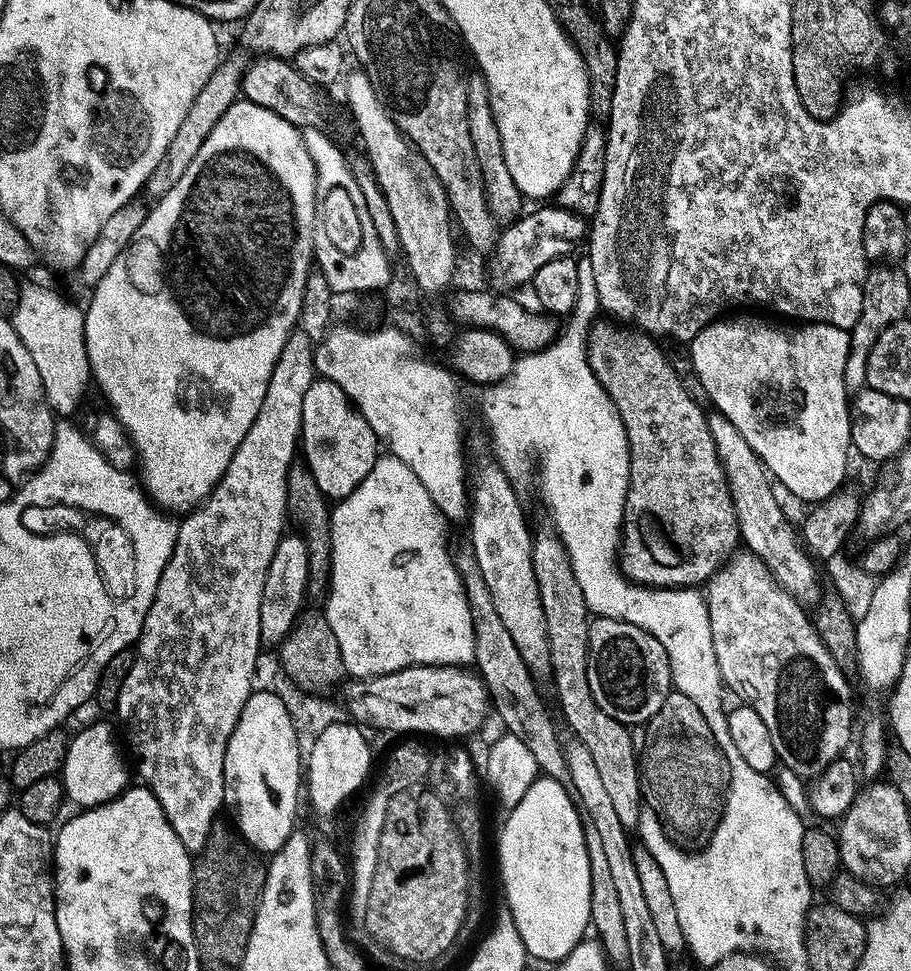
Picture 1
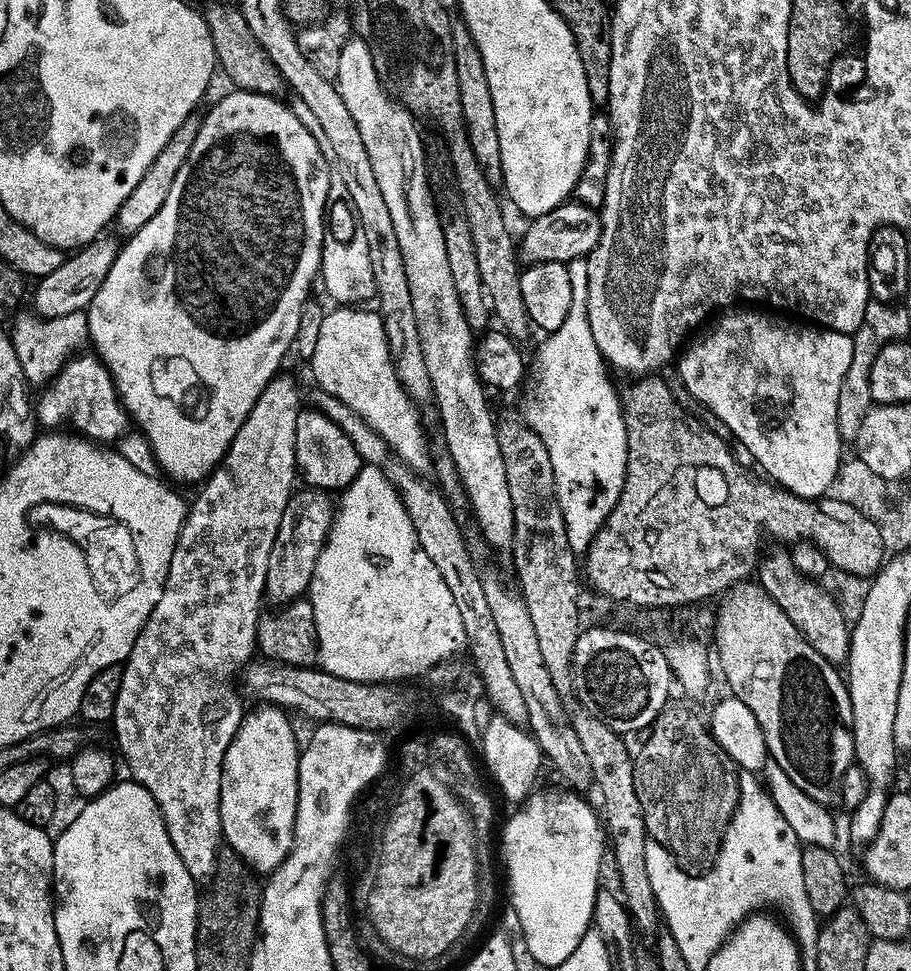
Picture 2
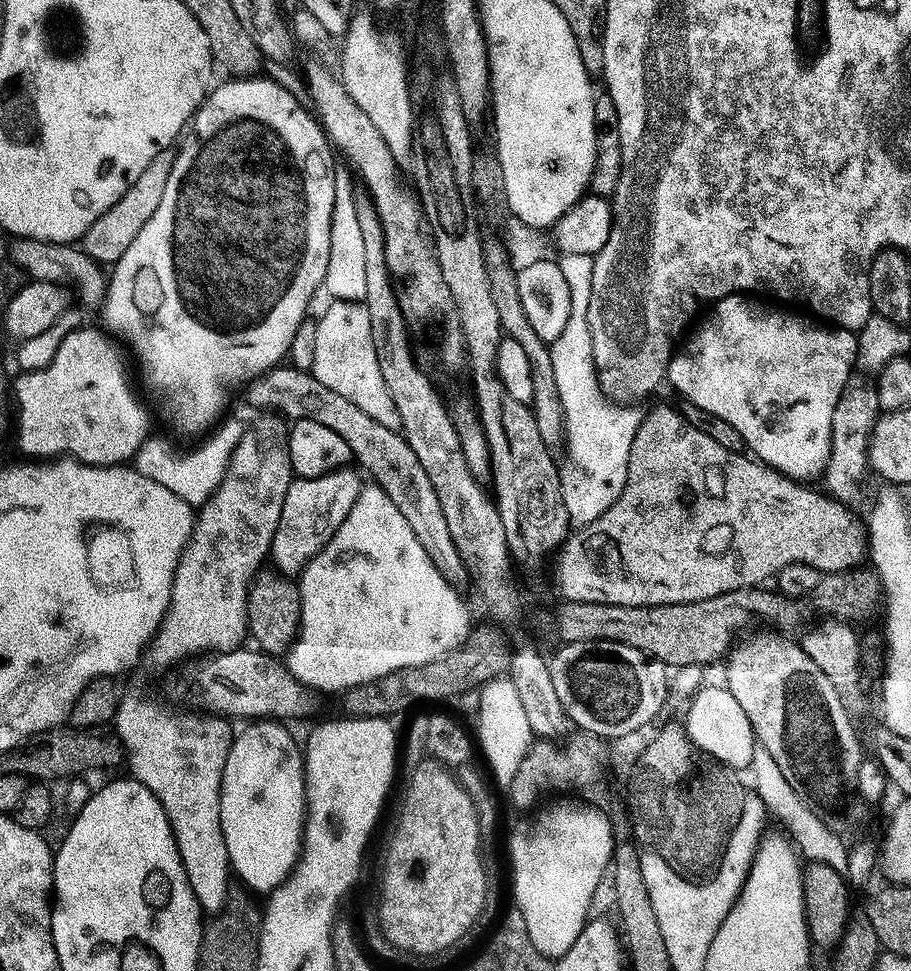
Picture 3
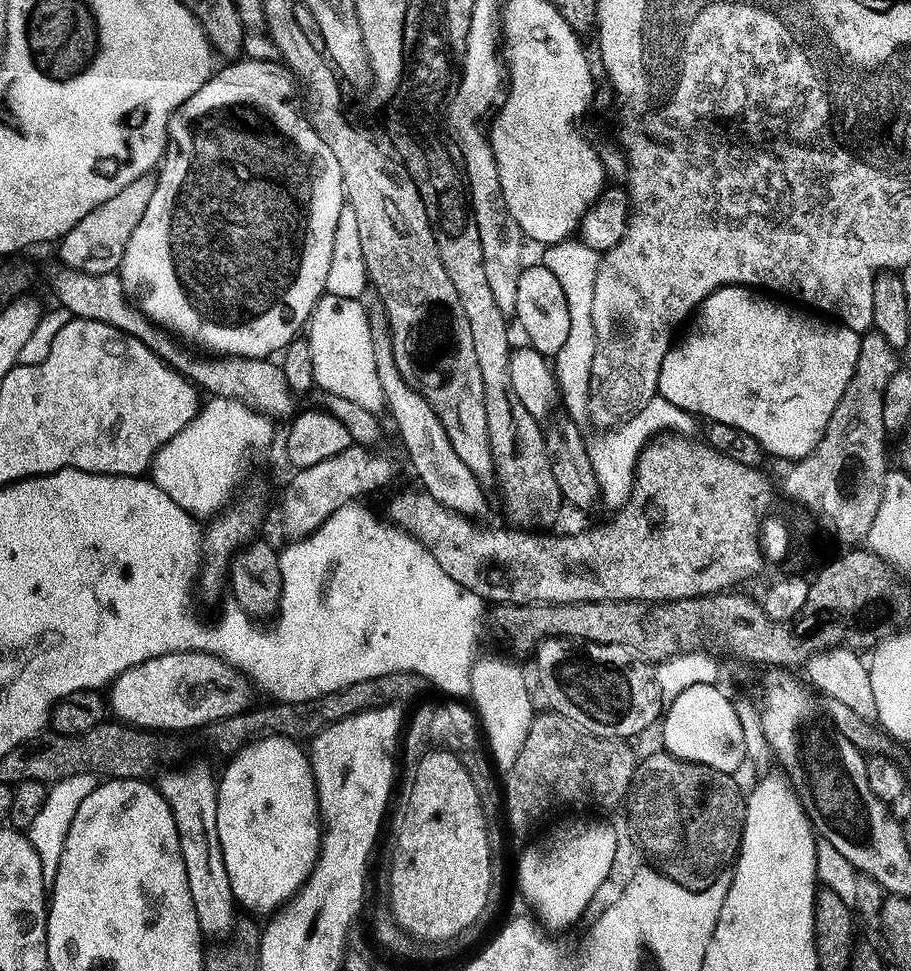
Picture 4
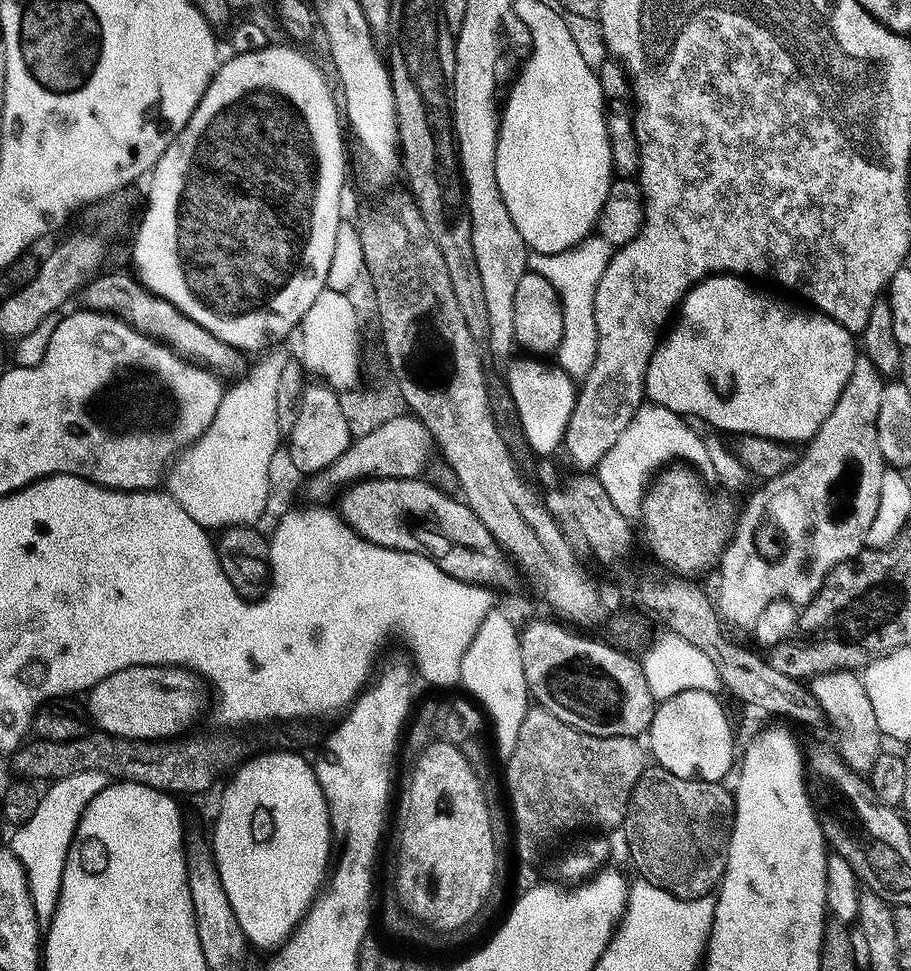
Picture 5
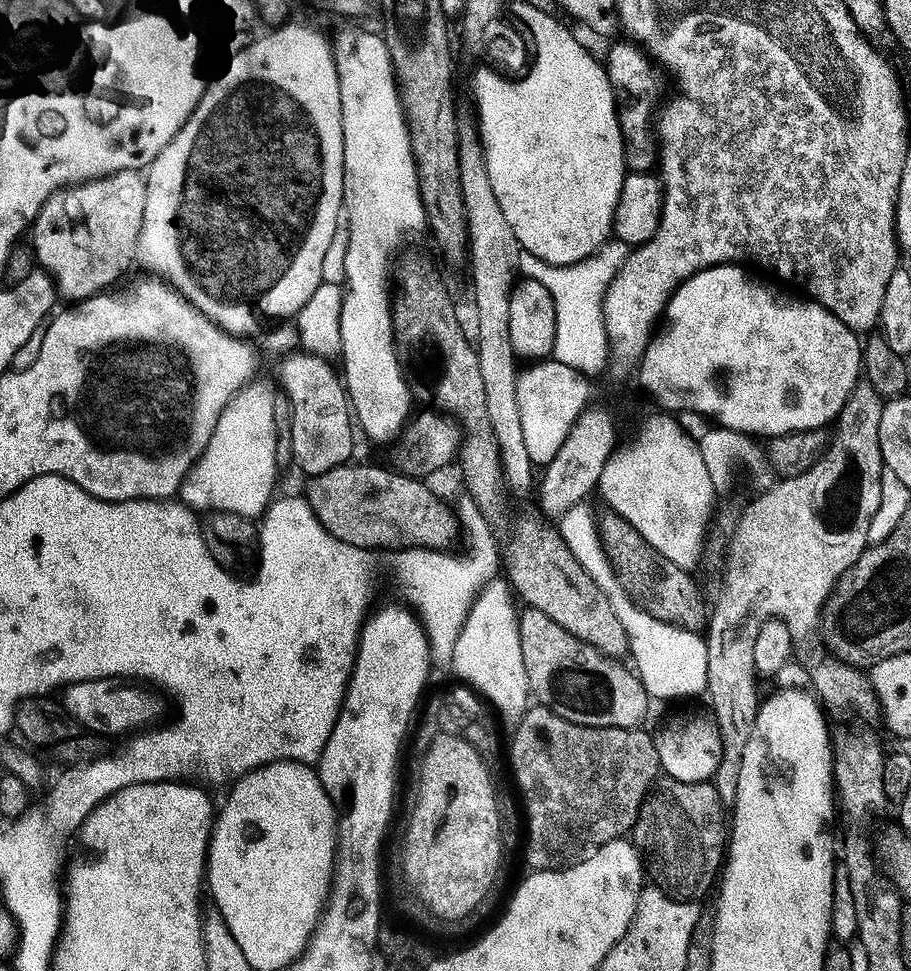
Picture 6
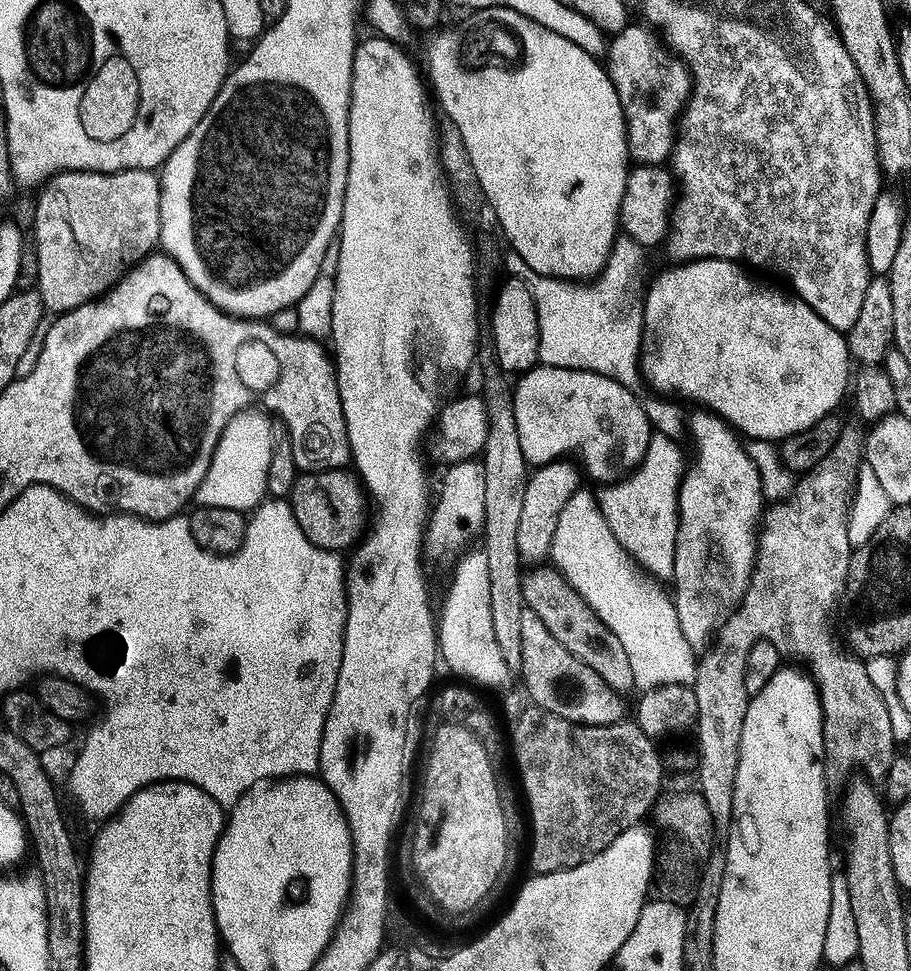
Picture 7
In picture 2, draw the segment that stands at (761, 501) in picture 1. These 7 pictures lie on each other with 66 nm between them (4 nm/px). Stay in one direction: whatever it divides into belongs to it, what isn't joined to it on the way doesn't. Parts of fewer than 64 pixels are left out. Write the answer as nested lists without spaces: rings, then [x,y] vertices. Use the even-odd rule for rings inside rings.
[[[791,551],[772,552],[763,557],[758,564],[758,583],[767,588],[770,595],[780,604],[780,609],[798,626],[798,630],[808,639],[810,646],[822,654],[831,664],[840,666],[847,661],[852,637],[850,625],[842,616],[835,597],[815,579],[809,578],[796,569]]]

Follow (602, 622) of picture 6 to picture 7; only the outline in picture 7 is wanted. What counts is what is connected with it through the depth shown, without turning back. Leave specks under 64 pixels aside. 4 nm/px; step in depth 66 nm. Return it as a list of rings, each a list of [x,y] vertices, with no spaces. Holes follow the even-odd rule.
[[[552,566],[544,567],[533,567],[533,572],[523,577],[527,611],[538,614],[550,634],[554,634],[554,638],[558,638],[566,650],[573,652],[577,660],[601,676],[611,686],[613,693],[633,691],[636,679],[630,670],[630,658],[626,658],[622,642],[618,642],[616,635],[600,621],[596,611],[577,594],[560,571]]]

